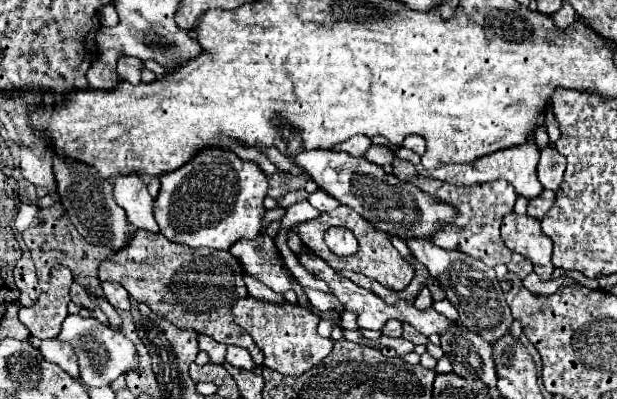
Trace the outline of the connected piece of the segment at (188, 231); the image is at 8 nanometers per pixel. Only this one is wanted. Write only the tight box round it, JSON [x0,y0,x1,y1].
[153,150,267,250]

